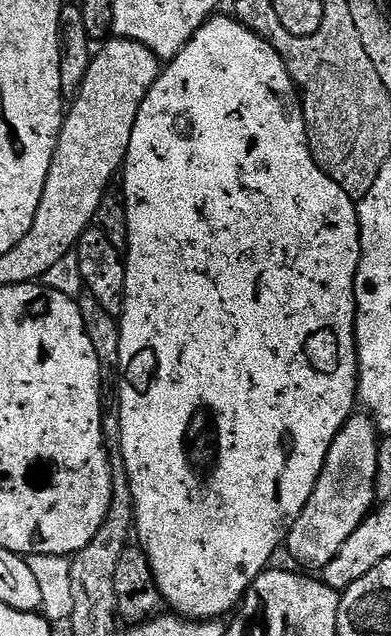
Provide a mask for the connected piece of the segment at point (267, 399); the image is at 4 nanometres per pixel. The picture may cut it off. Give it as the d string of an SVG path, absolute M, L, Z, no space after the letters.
M212 16L212 17L210 17L210 18L208 18L208 19L207 19L207 23L205 23L205 24L204 24L204 26L203 26L203 27L201 27L201 29L200 29L200 30L198 30L198 32L196 32L196 34L194 34L194 35L193 35L193 37L192 37L192 38L191 38L191 39L190 39L190 40L189 40L189 44L185 44L185 48L184 48L184 49L183 49L183 51L182 51L182 52L180 52L180 53L179 53L179 55L177 55L177 57L175 57L175 58L173 58L173 59L170 59L170 61L168 61L168 62L167 62L167 63L166 63L166 65L164 65L164 66L163 66L163 67L162 67L162 70L161 70L161 73L160 73L160 76L159 76L159 78L158 78L158 79L157 79L157 80L156 80L156 81L155 81L155 83L154 83L154 84L153 84L153 88L152 88L152 89L151 89L151 93L149 93L149 94L147 94L147 95L146 95L146 96L145 96L145 100L144 100L144 101L143 101L143 103L142 103L142 104L141 104L141 112L137 112L137 124L136 124L136 125L135 125L135 127L134 127L134 128L133 128L133 136L132 136L132 137L131 137L131 139L130 139L130 140L129 140L129 148L128 148L128 149L127 149L127 161L126 161L126 162L124 162L124 164L123 164L123 168L122 168L122 171L121 171L121 185L122 185L122 187L123 187L123 199L125 199L125 200L126 200L126 201L127 201L127 248L126 248L126 251L125 251L125 265L126 265L126 268L127 268L127 271L126 271L126 272L125 272L125 300L124 300L124 301L123 301L123 313L122 313L122 315L121 315L121 317L120 317L120 318L119 318L119 319L118 319L118 324L119 324L119 331L120 331L120 332L121 332L121 360L120 360L120 361L119 361L119 365L118 365L118 367L117 367L117 379L118 379L118 378L119 378L119 387L117 387L117 393L118 393L118 395L119 395L119 400L120 400L120 418L121 418L121 444L120 444L120 445L119 445L119 447L120 447L120 448L121 448L121 452L122 452L122 453L123 453L123 455L124 455L124 456L125 456L125 468L126 468L126 469L127 469L127 479L128 479L128 480L129 480L129 484L130 484L130 485L131 485L131 500L132 500L132 503L133 503L133 530L134 530L134 533L135 533L135 534L136 534L136 535L137 535L137 538L140 538L140 540L139 540L139 539L138 539L138 541L139 541L139 542L140 542L140 543L141 543L141 549L143 549L143 551L145 551L145 553L147 553L147 559L148 559L148 560L149 560L149 564L150 564L150 565L151 565L151 571L152 571L152 572L153 572L153 576L154 576L154 577L155 577L155 583L157 583L157 585L158 585L158 586L159 586L159 597L160 597L160 599L162 599L162 601L163 601L163 602L164 602L164 603L166 603L166 605L167 605L167 602L168 602L168 604L169 604L169 605L171 605L171 606L172 606L172 607L171 607L171 606L168 606L168 607L170 607L170 609L171 609L171 610L172 610L172 611L174 611L174 613L175 613L175 614L176 614L176 615L179 615L179 616L182 616L182 617L184 617L184 618L186 618L186 619L188 619L188 620L219 620L219 619L222 619L222 618L223 618L223 617L224 617L224 616L223 616L223 615L222 615L222 614L227 614L227 613L228 613L228 614L227 614L227 615L230 615L230 614L231 614L231 613L232 613L232 611L234 611L234 610L235 610L235 609L236 609L236 607L238 607L238 605L239 605L239 603L240 603L240 602L242 602L242 601L243 601L243 596L244 596L244 594L246 594L246 593L247 593L247 590L248 590L248 588L250 588L250 586L251 586L251 585L252 585L252 584L253 584L253 580L257 580L257 579L258 579L258 578L259 578L259 576L260 576L260 574L262 574L262 573L263 573L263 571L264 571L264 570L266 570L266 569L268 569L268 567L270 567L270 566L271 566L271 565L272 565L272 562L271 562L271 557L273 557L273 556L274 556L274 554L275 554L275 549L277 549L277 548L278 548L278 546L279 546L279 549L280 549L280 547L282 547L282 546L283 546L283 545L284 545L284 543L286 543L286 540L287 540L287 533L289 533L289 531L290 531L290 530L291 530L291 529L292 529L292 528L293 528L293 524L294 524L294 523L295 523L295 521L296 521L296 520L297 520L297 516L301 516L301 512L302 512L302 511L303 511L303 509L304 509L304 508L305 508L305 504L306 504L306 503L307 503L307 501L308 501L308 500L309 500L309 496L313 496L313 488L314 488L314 487L315 487L315 485L316 485L316 484L317 484L317 480L318 480L318 479L319 479L319 477L320 477L320 476L321 476L321 468L322 468L322 467L323 467L323 465L324 465L324 464L325 464L325 456L326 456L326 455L327 455L327 453L328 453L328 452L329 452L329 448L330 448L330 447L331 447L331 445L332 445L332 444L333 444L333 440L334 440L334 439L335 439L335 437L336 437L336 436L337 436L337 432L338 432L338 431L339 431L339 429L341 429L341 427L343 427L343 425L345 425L345 423L347 423L347 420L348 420L348 418L350 418L350 417L351 417L351 415L352 415L352 414L354 414L354 413L356 413L356 410L357 410L357 395L358 395L358 392L359 392L359 353L358 353L358 352L357 352L357 348L356 348L356 347L355 347L355 277L356 277L356 276L357 276L357 268L358 268L358 267L359 267L359 261L360 261L360 260L361 260L361 240L360 240L360 239L359 239L359 211L358 211L358 209L357 209L357 204L356 204L356 202L355 202L355 201L353 201L353 200L352 200L352 198L350 198L350 197L349 197L349 196L348 196L348 194L347 194L347 193L346 193L346 192L344 192L344 191L343 191L343 190L342 190L342 189L341 189L341 188L337 188L337 184L333 184L333 180L329 180L329 176L325 176L325 175L324 175L324 174L323 174L323 173L322 173L322 172L321 172L321 171L320 171L320 170L319 170L319 169L318 169L318 168L317 168L317 164L316 164L316 163L315 163L315 161L314 161L314 160L313 160L313 156L312 156L312 155L311 155L311 149L310 149L310 148L309 148L309 144L308 144L308 143L307 143L307 129L306 129L306 128L305 128L305 116L304 116L304 115L303 115L303 103L302 103L302 102L300 102L300 100L299 100L299 91L298 91L298 90L296 90L296 88L295 88L295 81L293 81L293 79L291 79L291 77L290 77L290 76L289 76L289 72L288 72L288 71L287 71L287 69L286 69L286 68L285 68L285 64L284 64L284 63L283 63L283 61L282 61L282 60L281 60L281 56L280 56L280 55L279 55L279 54L278 54L278 53L277 53L277 52L276 52L276 50L275 50L275 49L274 49L274 48L273 48L273 47L272 47L272 46L270 46L270 44L269 44L269 43L268 43L268 42L266 42L266 41L265 41L265 40L264 40L264 38L261 38L261 37L259 37L259 35L257 35L257 34L255 34L255 33L253 33L253 31L252 31L252 30L250 30L250 28L249 28L249 27L248 27L248 26L245 26L245 25L243 25L243 23L242 23L242 22L240 22L240 21L239 21L239 19L238 19L238 18L236 18L236 17L234 17L234 16L228 16L228 18L219 18L219 17L220 17L220 16Z

